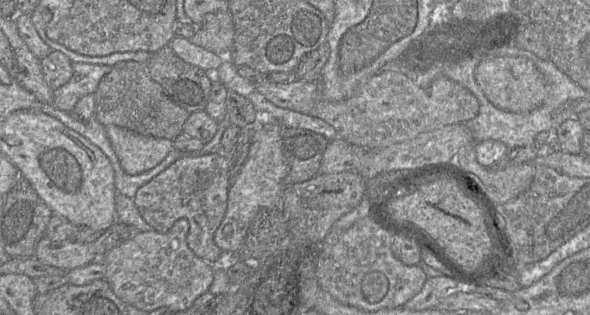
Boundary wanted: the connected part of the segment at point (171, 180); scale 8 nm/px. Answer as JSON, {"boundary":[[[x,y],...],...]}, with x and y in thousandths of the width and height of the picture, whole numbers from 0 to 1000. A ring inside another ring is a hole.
{"boundary":[[[366,473],[346,492],[310,492],[285,533],[269,549],[251,581],[239,590],[227,625],[227,641],[242,695],[259,727],[271,740],[285,737],[303,695],[315,695],[320,708],[317,775],[325,800],[356,838],[371,838],[376,794],[363,768],[363,743],[376,705],[386,635],[392,568],[388,556],[388,508],[380,479]]]}

